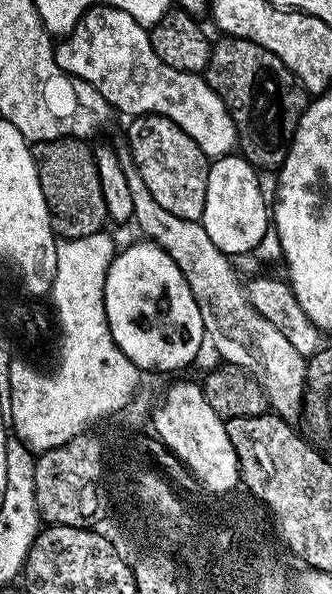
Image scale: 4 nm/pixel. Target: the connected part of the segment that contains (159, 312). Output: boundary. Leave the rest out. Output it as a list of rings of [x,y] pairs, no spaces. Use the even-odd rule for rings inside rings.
[[[153,242],[131,244],[116,255],[108,268],[104,284],[104,308],[107,311],[108,328],[112,341],[121,354],[142,370],[147,372],[175,372],[187,368],[199,356],[199,347],[205,344],[203,323],[199,320],[197,302],[181,274],[177,262],[165,254]]]

